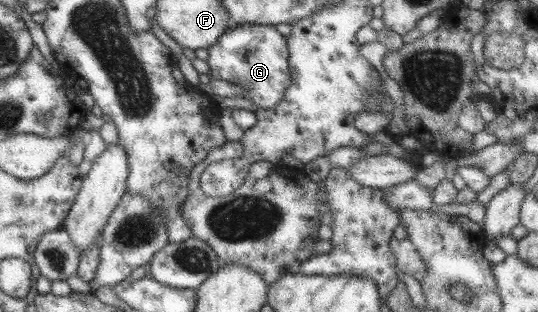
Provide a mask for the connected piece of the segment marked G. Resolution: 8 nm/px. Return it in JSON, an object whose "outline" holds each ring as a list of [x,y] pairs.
{"outline":[[[242,23],[231,25],[218,41],[208,49],[208,59],[210,67],[210,78],[232,82],[242,88],[241,97],[251,100],[257,108],[270,110],[283,99],[284,92],[291,83],[291,73],[288,63],[288,40],[271,25],[256,25]]]}

